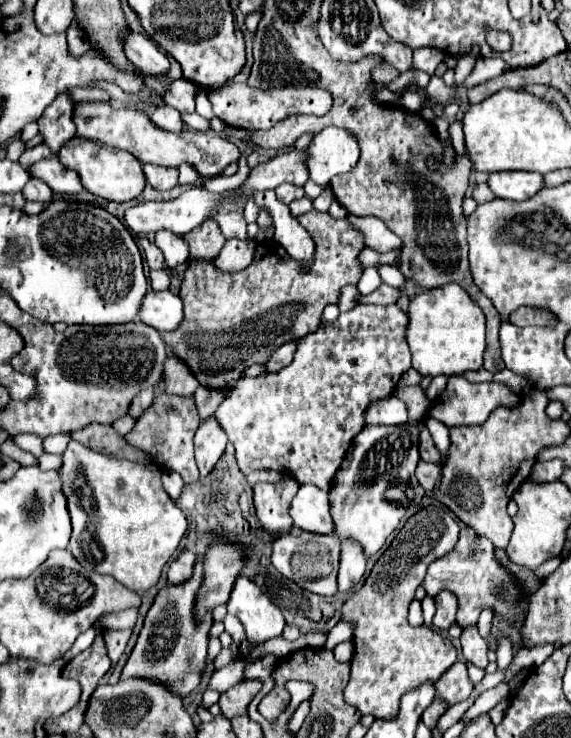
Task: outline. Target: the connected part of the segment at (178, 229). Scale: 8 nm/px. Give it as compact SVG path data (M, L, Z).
M195 185L187 191L183 191L173 201L161 201L161 203L149 201L149 203L137 203L137 205L129 207L125 211L125 223L135 235L159 231L159 229L169 229L173 233L185 235L207 219L207 209L211 209L211 205L215 205L215 201L219 201L219 197L223 197L223 193L209 193L209 191L203 191L199 185Z

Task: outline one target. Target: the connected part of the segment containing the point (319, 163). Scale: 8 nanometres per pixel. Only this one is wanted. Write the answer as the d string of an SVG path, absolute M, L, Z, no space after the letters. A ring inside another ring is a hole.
M325 127L315 135L309 145L309 173L311 179L327 187L333 175L347 173L355 167L359 159L359 143L357 139L339 127Z

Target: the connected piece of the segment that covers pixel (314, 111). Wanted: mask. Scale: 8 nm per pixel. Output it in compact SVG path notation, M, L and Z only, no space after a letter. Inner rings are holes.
M231 83L221 89L207 91L215 117L237 129L271 129L275 123L289 115L325 115L331 109L331 93L319 87L279 87L255 89L245 83Z

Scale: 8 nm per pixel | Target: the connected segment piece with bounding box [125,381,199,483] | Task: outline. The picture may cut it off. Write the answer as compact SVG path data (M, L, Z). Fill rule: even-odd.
M159 381L159 385L155 387L153 405L137 419L137 425L125 439L133 447L139 447L147 451L151 457L155 457L155 463L161 469L177 471L185 483L195 483L199 479L199 471L193 457L193 435L197 427L199 415L195 413L193 397L167 397L167 393L163 393L163 381Z

